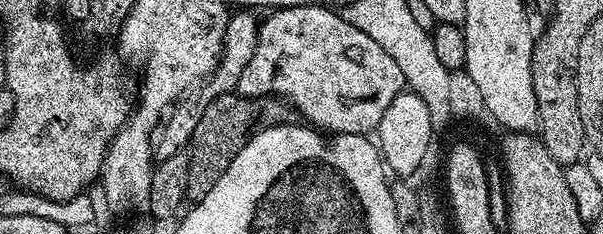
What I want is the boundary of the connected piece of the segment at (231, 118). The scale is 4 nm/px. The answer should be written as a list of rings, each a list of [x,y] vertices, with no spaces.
[[[235,92],[225,96],[217,96],[213,104],[209,104],[200,114],[195,123],[195,132],[189,143],[189,184],[187,198],[198,200],[204,198],[221,180],[223,170],[241,152],[244,141],[262,130],[290,126],[296,121],[297,111],[290,102],[282,98],[246,98],[245,95]]]

